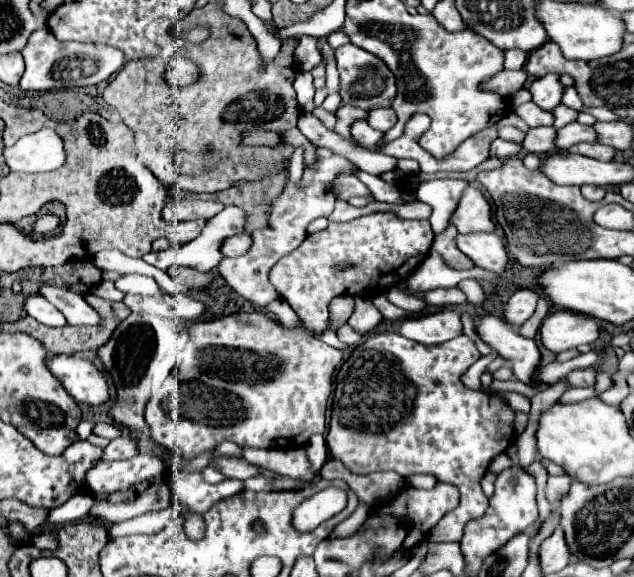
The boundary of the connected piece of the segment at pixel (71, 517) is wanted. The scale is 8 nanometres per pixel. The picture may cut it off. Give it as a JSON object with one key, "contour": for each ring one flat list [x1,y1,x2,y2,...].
{"contour":[[81,492,81,494,73,496,71,500,67,500,65,504,61,504,61,506,57,506,57,508,49,510,49,514,47,514,47,524,57,526,57,524,75,522,75,520,83,518,83,516,87,514,87,510,89,510,97,500,123,502,125,498,119,498,119,494,117,494,117,496,101,496,101,494,93,494,93,498,91,498,91,494,89,494,89,492]]}

